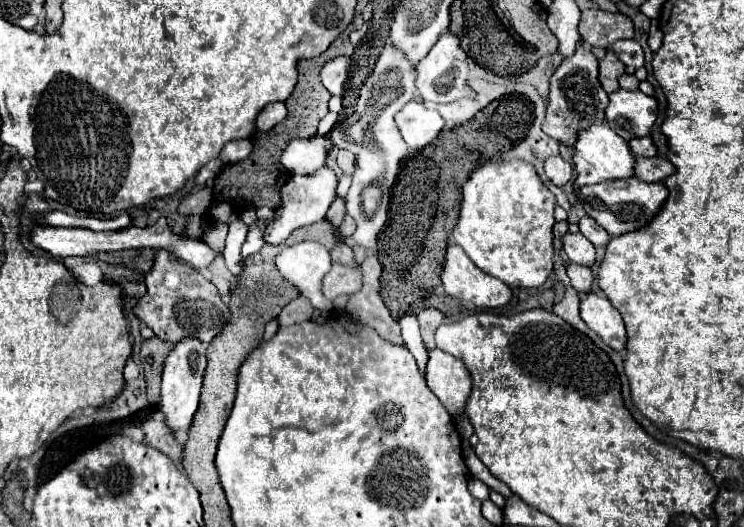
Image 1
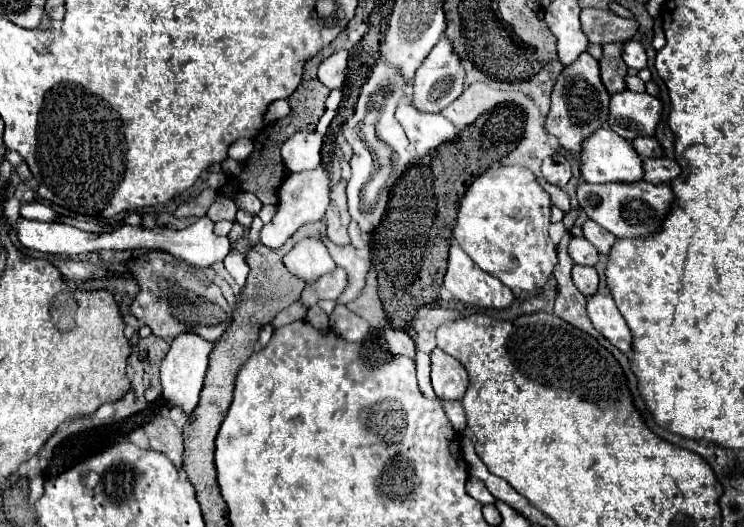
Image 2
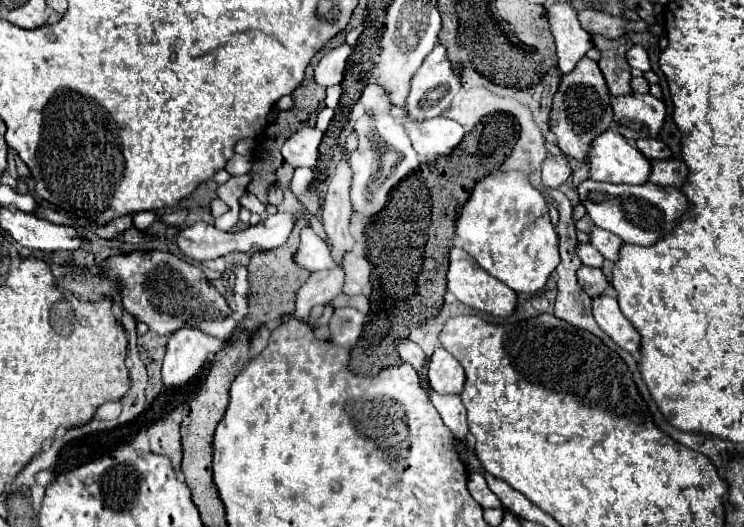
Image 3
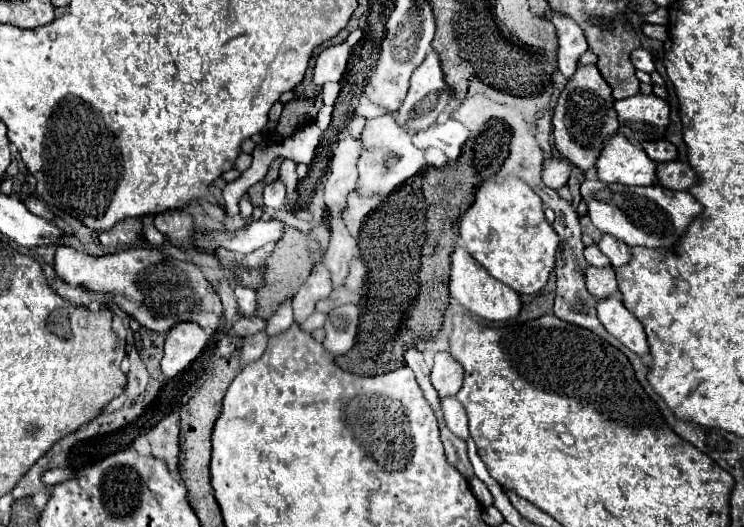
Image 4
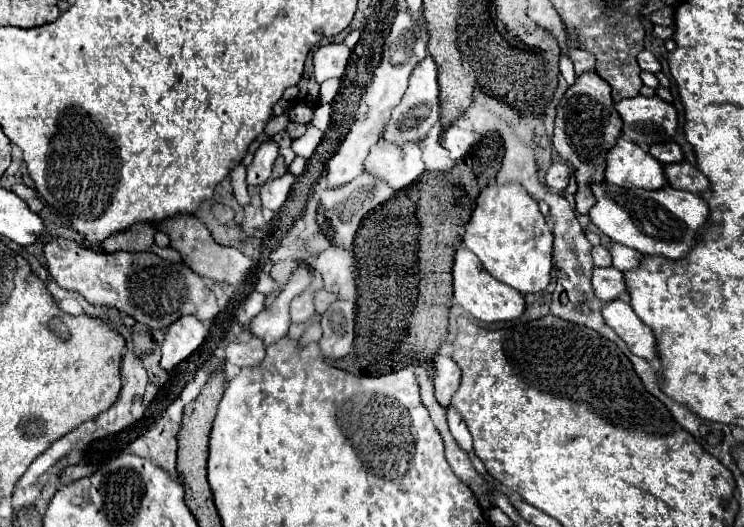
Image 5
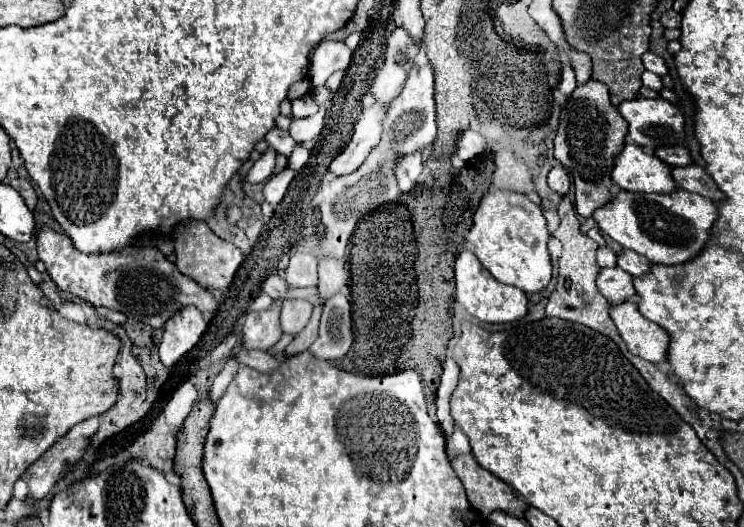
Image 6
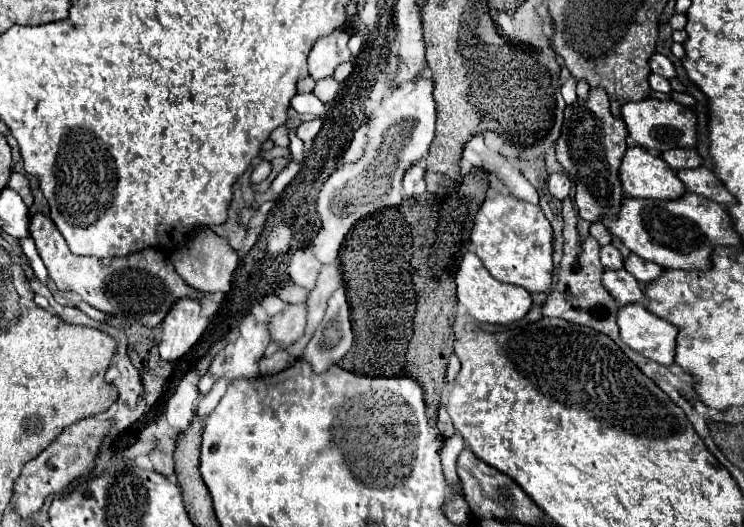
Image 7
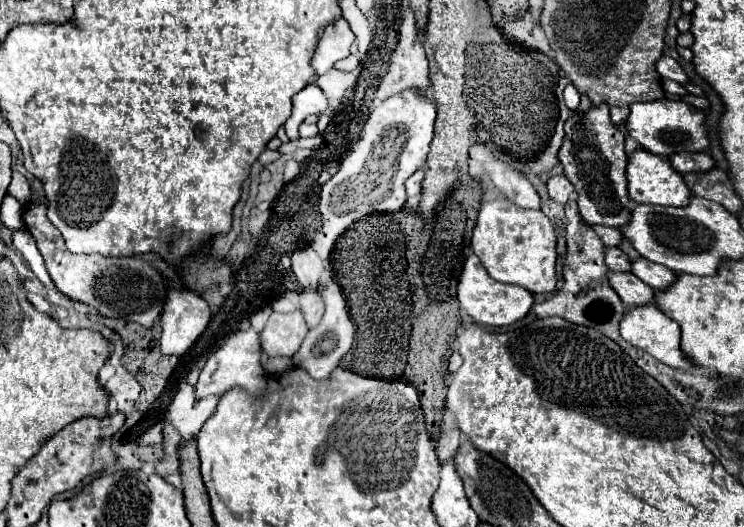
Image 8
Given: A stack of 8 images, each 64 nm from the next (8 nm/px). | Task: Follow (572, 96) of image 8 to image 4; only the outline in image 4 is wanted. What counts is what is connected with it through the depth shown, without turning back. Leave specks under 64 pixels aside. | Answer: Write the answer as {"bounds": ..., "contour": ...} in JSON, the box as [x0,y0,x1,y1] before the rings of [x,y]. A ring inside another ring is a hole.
{"bounds":[552,12,588,78],"contour":[[[552,12],[552,24],[558,34],[558,70],[570,78],[578,66],[580,56],[588,50],[584,30],[564,12]]]}

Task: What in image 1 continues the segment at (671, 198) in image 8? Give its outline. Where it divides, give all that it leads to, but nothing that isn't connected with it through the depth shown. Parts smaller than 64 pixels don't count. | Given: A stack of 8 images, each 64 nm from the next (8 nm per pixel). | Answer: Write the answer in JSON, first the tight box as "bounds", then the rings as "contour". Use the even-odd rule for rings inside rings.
{"bounds":[574,124,634,196],"contour":[[[592,124],[590,128],[578,132],[578,138],[576,138],[576,144],[574,144],[574,166],[576,166],[574,193],[579,196],[580,188],[585,185],[632,176],[634,156],[628,148],[628,142],[624,138],[620,138],[610,126]]]}

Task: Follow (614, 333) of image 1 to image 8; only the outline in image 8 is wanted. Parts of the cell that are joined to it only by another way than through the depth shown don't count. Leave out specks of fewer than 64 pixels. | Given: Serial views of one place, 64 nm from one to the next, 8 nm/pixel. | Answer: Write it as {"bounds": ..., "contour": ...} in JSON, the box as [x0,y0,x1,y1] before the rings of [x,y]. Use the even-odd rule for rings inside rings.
{"bounds":[620,304,692,368],"contour":[[[652,304],[636,306],[636,308],[630,308],[628,312],[624,312],[624,316],[620,320],[620,336],[628,344],[648,352],[650,356],[654,356],[656,360],[660,360],[666,366],[672,366],[672,368],[690,368],[692,366],[688,360],[684,360],[684,356],[680,352],[680,326],[674,320],[670,320],[668,316],[664,316]]]}

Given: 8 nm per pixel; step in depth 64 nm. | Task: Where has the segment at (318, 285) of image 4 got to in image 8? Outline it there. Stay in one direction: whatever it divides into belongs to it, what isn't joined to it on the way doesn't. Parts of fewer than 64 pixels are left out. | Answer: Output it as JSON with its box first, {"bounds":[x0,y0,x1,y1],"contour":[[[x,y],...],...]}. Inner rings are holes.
{"bounds":[262,310,308,356],"contour":[[[300,310],[288,314],[272,312],[262,330],[262,350],[268,356],[292,356],[300,348],[306,332],[308,326]]]}

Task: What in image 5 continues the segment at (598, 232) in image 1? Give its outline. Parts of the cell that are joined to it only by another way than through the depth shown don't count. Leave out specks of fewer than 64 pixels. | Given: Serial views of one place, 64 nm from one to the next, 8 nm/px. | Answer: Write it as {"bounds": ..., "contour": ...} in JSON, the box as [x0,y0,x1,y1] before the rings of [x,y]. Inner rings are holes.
{"bounds":[608,242,642,270],"contour":[[[610,242],[608,252],[612,256],[614,268],[618,268],[618,270],[632,270],[634,266],[638,266],[638,262],[642,258],[640,252],[632,250],[632,248],[626,248],[624,244],[618,244],[618,242]]]}

